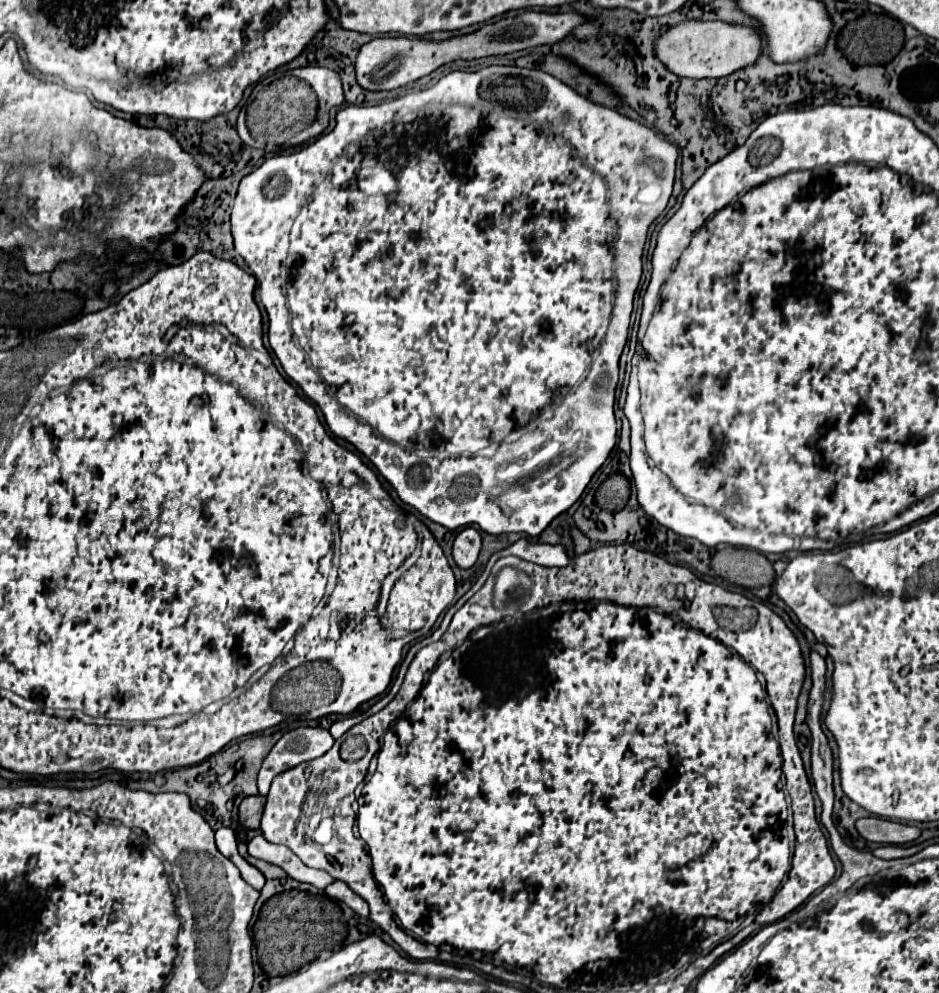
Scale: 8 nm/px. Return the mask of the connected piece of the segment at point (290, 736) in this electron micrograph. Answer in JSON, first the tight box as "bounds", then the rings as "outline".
{"bounds":[258,726,334,796],"outline":[[[302,726],[286,732],[264,758],[264,764],[258,774],[258,790],[262,796],[268,794],[270,782],[276,774],[294,768],[302,762],[314,760],[326,754],[334,744],[332,734],[320,726]]]}

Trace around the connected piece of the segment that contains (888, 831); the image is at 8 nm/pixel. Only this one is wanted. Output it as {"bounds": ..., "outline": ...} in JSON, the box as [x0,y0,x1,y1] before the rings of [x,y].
{"bounds":[856,816,920,844],"outline":[[[878,816],[860,818],[856,822],[856,828],[862,838],[878,844],[906,844],[920,838],[918,826],[910,826],[910,824],[902,824]]]}

